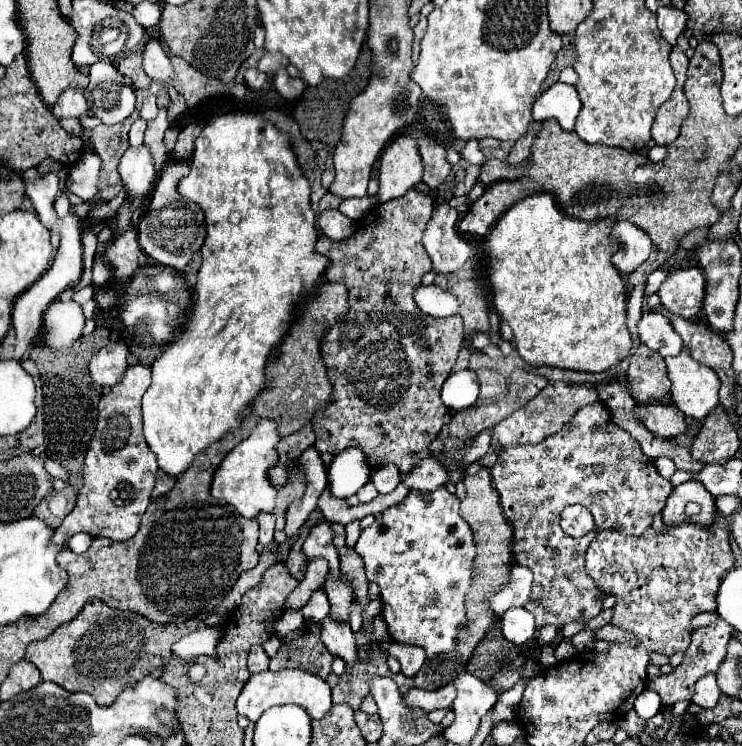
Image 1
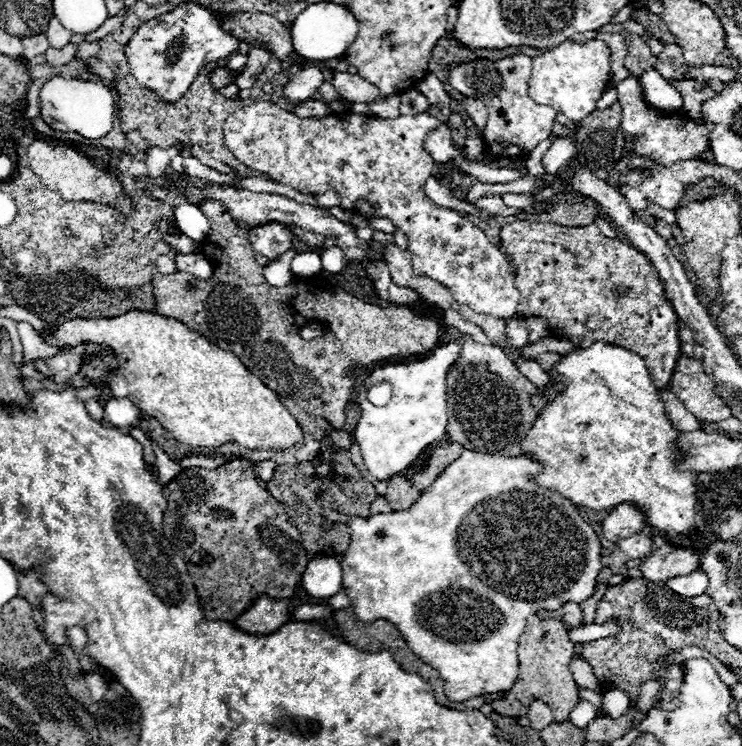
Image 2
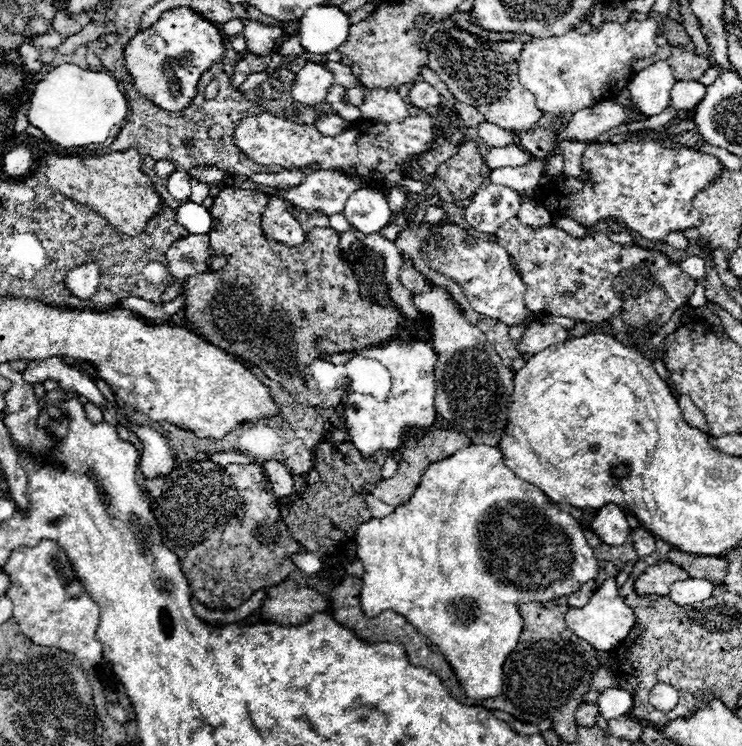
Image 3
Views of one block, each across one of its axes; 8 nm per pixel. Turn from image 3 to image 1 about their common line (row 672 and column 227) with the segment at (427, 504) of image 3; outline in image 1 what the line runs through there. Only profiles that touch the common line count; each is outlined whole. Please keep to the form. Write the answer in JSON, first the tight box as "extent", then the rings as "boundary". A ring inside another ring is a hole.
{"extent":[212,420,304,530],"boundary":[[[262,420],[254,432],[236,446],[220,464],[216,470],[216,476],[212,480],[212,496],[226,500],[230,506],[234,506],[244,518],[256,518],[258,512],[272,512],[278,516],[276,530],[284,528],[284,512],[292,502],[298,502],[300,496],[304,494],[304,476],[296,470],[296,464],[288,466],[288,484],[284,488],[274,490],[272,484],[266,478],[268,468],[276,462],[276,450],[274,444],[280,440],[280,434],[276,432],[276,424],[270,420]]]}

